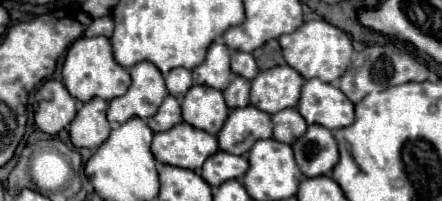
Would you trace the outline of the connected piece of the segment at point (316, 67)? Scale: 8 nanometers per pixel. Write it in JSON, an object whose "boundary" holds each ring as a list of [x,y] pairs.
{"boundary":[[[326,20],[304,22],[292,34],[280,36],[280,46],[282,46],[284,60],[292,68],[296,68],[306,80],[320,78],[324,82],[336,82],[348,70],[348,64],[352,62],[352,52],[354,52],[350,36]]]}

